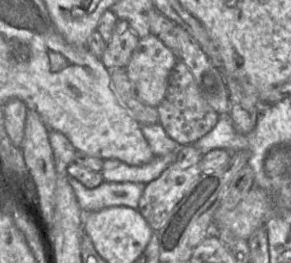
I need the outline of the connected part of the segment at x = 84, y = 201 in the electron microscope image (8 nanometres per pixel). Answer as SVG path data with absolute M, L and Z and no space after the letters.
M68 176L78 204L84 213L99 211L113 206L126 206L137 209L139 199L146 184L103 181L96 188L87 188L75 178Z

